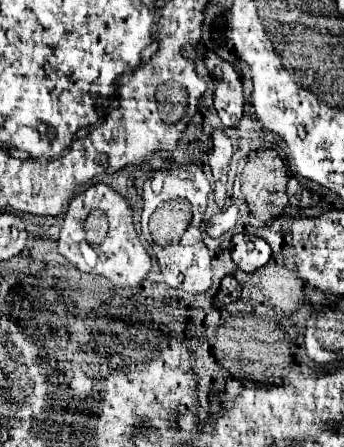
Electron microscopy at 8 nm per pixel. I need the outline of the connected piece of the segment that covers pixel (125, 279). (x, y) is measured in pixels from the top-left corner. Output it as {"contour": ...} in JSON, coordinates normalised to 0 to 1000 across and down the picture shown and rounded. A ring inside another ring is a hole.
{"contour":[[[297,407],[267,412],[250,430],[209,443],[198,474],[186,483],[174,528],[169,528],[169,559],[227,604],[262,609],[262,613],[291,613],[291,617],[326,626],[337,640],[395,640],[436,609],[436,568],[424,564],[424,555],[413,550],[413,541],[395,528],[378,461],[331,421],[320,421],[314,412],[297,412]],[[267,470],[297,470],[314,492],[314,519],[291,546],[285,541],[267,546],[244,519],[244,497]]]}

